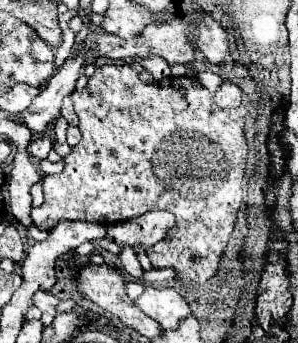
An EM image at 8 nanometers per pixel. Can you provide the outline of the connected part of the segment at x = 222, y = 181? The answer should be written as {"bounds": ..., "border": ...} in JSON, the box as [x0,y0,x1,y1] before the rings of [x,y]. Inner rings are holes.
{"bounds":[31,64,273,284],"border":[[[106,64],[95,70],[83,92],[71,94],[71,100],[81,120],[79,130],[83,138],[63,158],[63,172],[43,178],[45,202],[31,210],[31,220],[39,230],[51,230],[61,220],[87,220],[111,226],[143,216],[147,210],[169,210],[175,214],[177,232],[169,240],[147,250],[153,266],[173,268],[177,278],[205,284],[217,274],[229,240],[239,240],[249,244],[247,250],[251,252],[255,272],[263,272],[265,252],[269,248],[267,240],[273,234],[273,224],[269,226],[269,220],[265,220],[269,216],[263,208],[263,190],[269,178],[269,132],[257,132],[255,140],[247,144],[247,98],[243,98],[239,108],[223,110],[211,100],[211,92],[203,88],[197,78],[165,78],[161,82],[145,84],[130,65]],[[199,142],[203,148],[197,148]]]}

